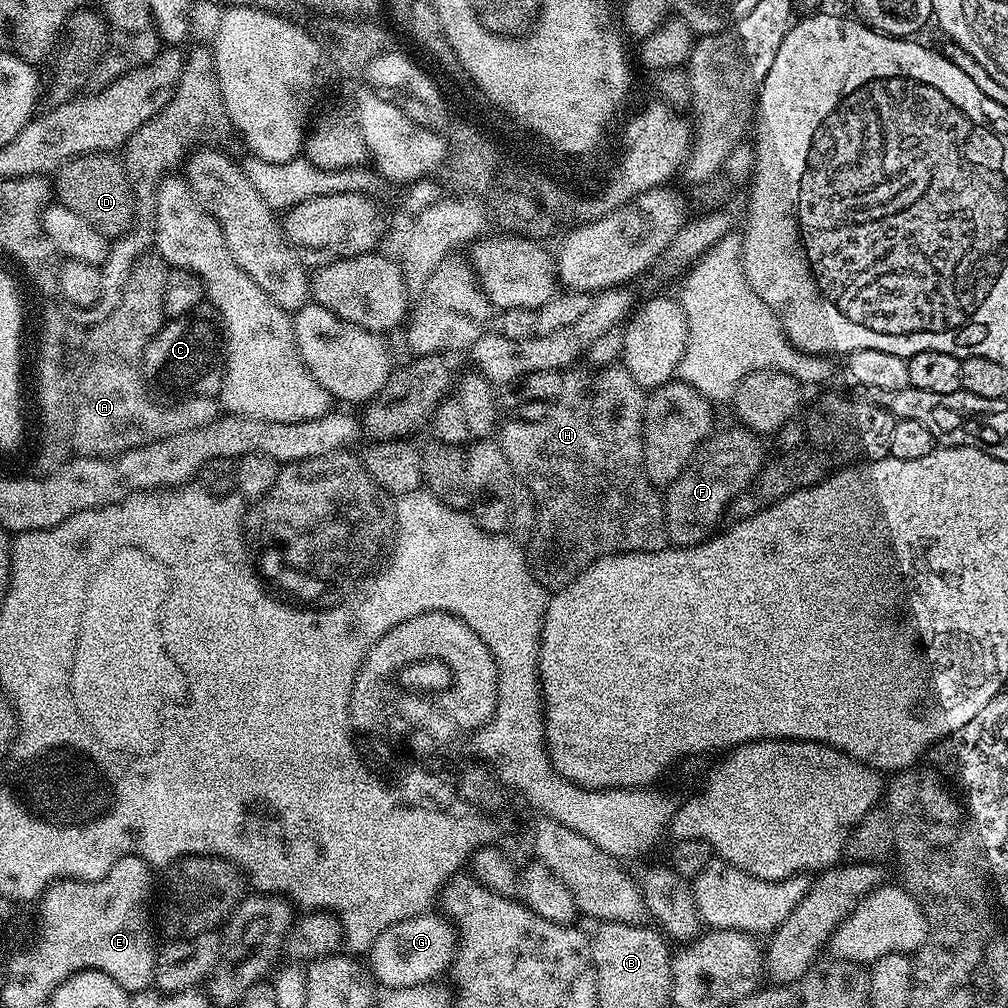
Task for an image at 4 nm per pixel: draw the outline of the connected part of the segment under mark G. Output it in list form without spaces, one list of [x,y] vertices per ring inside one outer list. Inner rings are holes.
[[[432,915],[406,918],[378,934],[378,938],[372,943],[372,949],[366,954],[366,968],[371,979],[379,987],[381,984],[381,989],[427,984],[451,969],[456,958],[458,939],[455,927],[443,915]]]

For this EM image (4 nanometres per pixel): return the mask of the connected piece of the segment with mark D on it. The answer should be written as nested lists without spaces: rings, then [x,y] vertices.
[[[93,152],[86,156],[76,156],[59,169],[54,176],[54,192],[59,203],[74,210],[81,218],[86,218],[95,230],[107,238],[123,236],[133,227],[136,219],[136,199],[124,165],[115,155]]]

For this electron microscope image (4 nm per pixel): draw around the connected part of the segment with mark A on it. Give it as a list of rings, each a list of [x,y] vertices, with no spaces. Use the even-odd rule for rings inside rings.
[[[145,254],[141,256],[140,260],[134,266],[134,270],[130,270],[130,282],[126,282],[122,298],[118,302],[118,307],[109,314],[107,318],[102,318],[102,322],[97,325],[89,327],[86,334],[88,334],[88,341],[83,341],[82,352],[88,355],[88,369],[82,372],[82,379],[78,384],[78,403],[76,405],[76,421],[74,422],[73,437],[78,441],[78,448],[85,456],[95,456],[97,454],[102,456],[115,456],[118,452],[124,452],[128,448],[141,448],[144,444],[150,442],[158,442],[165,440],[171,436],[178,434],[186,434],[190,430],[198,430],[202,426],[210,426],[210,422],[214,422],[222,415],[222,409],[218,403],[217,397],[203,396],[202,398],[194,398],[193,400],[177,400],[175,402],[161,402],[148,391],[148,384],[144,381],[144,355],[146,354],[146,346],[160,333],[160,329],[166,323],[164,315],[164,307],[162,306],[162,298],[166,291],[166,278],[170,271],[169,265],[165,264],[164,259],[159,254]]]

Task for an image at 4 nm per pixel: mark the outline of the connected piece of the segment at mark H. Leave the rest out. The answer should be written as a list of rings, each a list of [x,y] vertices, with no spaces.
[[[623,366],[596,368],[585,370],[586,372],[576,371],[568,370],[563,373],[562,394],[558,402],[554,402],[554,406],[542,419],[514,420],[508,418],[498,428],[498,442],[502,446],[502,454],[506,454],[506,462],[510,462],[513,477],[527,486],[536,503],[536,531],[526,544],[528,569],[532,571],[537,582],[549,590],[565,588],[578,574],[585,572],[591,564],[604,556],[617,556],[623,552],[659,552],[669,543],[668,531],[664,529],[664,502],[661,493],[650,483],[644,473],[642,434],[644,432],[645,389],[641,388]]]

